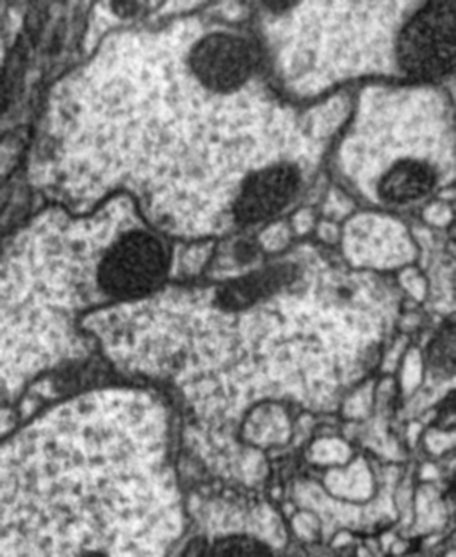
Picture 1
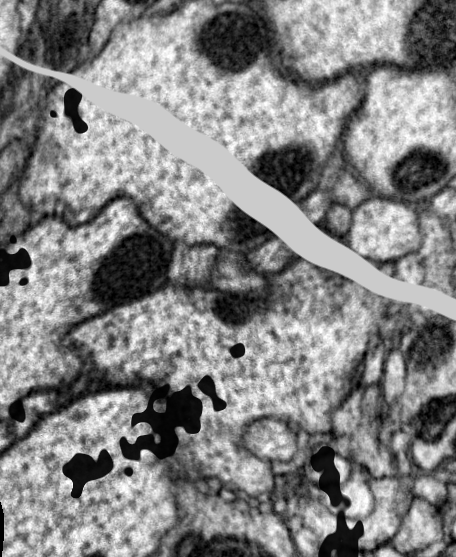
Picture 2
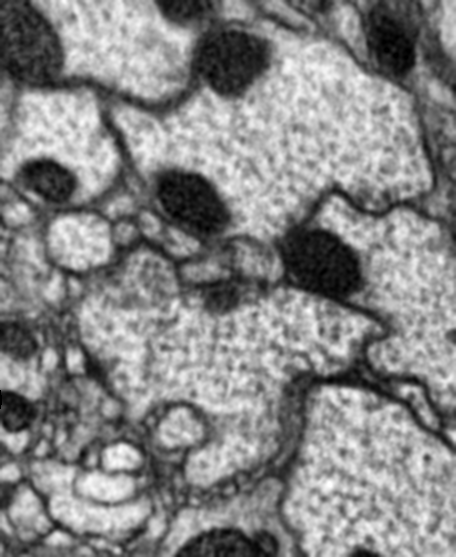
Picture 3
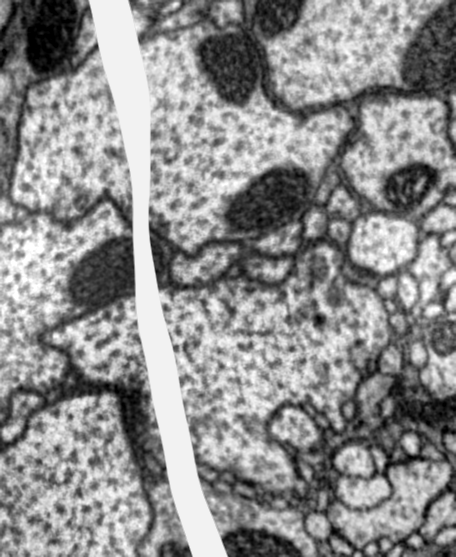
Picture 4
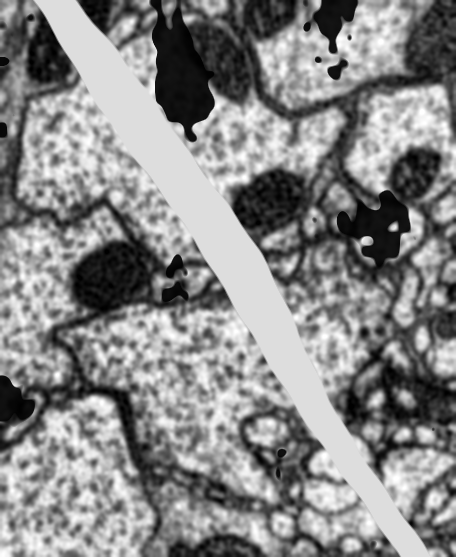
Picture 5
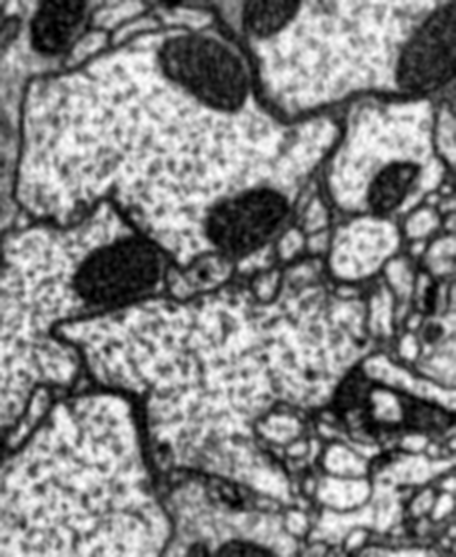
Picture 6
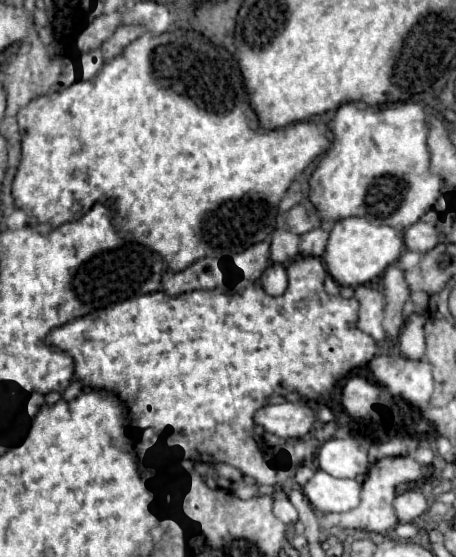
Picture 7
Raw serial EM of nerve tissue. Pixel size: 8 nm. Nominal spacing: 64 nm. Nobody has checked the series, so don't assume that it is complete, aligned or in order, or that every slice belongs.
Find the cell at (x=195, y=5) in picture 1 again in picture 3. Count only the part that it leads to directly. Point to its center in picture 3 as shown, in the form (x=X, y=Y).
(x=274, y=5)

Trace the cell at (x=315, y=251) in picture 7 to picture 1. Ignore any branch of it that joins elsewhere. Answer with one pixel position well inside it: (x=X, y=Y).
(x=329, y=232)

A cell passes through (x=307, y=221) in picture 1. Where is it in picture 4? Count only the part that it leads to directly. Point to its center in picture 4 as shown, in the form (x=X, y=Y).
(x=315, y=221)

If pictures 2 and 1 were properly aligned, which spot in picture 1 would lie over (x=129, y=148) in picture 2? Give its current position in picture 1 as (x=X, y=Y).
(x=127, y=142)

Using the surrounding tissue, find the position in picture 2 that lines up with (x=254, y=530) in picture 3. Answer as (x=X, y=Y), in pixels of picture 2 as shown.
(x=200, y=532)

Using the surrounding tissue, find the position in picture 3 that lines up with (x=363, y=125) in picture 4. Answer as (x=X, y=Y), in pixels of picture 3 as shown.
(x=102, y=124)

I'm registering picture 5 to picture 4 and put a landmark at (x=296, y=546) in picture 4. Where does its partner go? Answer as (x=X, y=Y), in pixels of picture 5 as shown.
(x=264, y=549)

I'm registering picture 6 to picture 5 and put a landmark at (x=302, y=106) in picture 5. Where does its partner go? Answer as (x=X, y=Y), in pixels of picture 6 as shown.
(x=304, y=106)

